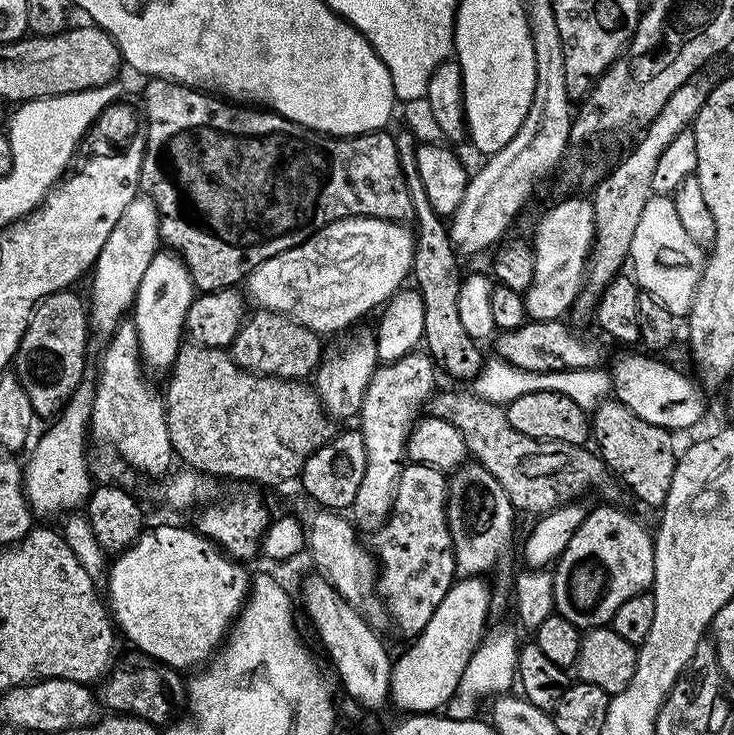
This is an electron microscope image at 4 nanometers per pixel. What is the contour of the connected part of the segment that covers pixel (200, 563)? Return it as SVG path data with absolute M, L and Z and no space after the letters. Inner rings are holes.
M160 524L157 526L157 528L149 527L147 530L140 533L140 537L132 543L129 548L127 548L124 552L119 553L115 557L116 560L107 565L106 568L106 585L108 584L108 596L106 592L106 600L107 603L110 605L110 615L114 621L115 627L117 629L120 628L122 631L124 631L125 636L128 638L129 642L133 644L134 647L136 647L135 651L137 653L143 654L159 663L162 664L169 664L171 668L177 669L177 670L185 670L184 668L192 668L191 670L199 669L201 666L207 665L209 661L211 661L212 657L216 655L217 652L220 651L231 627L233 624L236 623L236 617L240 614L240 609L243 608L245 600L248 598L248 594L250 591L250 572L247 572L245 565L241 563L241 561L232 559L231 556L228 555L227 552L224 551L223 548L220 547L220 545L215 544L213 540L208 539L207 536L203 536L199 530L197 530L195 527L192 528L175 528L172 524Z

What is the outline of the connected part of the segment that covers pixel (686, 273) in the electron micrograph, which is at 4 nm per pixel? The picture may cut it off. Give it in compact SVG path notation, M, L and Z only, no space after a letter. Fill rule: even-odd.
M653 194L643 207L642 218L638 218L638 227L634 229L630 272L637 285L658 298L672 316L687 317L700 276L704 273L705 259L702 249L687 236L682 221L678 219L678 210L674 210L671 195Z

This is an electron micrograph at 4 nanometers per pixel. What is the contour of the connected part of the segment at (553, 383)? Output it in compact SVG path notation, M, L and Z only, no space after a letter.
M492 358L474 377L474 391L484 400L501 406L506 406L514 398L522 398L522 394L557 392L566 394L566 398L574 398L574 402L578 402L578 406L582 406L586 410L594 410L603 400L609 399L612 392L612 378L607 371L595 368L583 368L573 372L527 372L502 359Z

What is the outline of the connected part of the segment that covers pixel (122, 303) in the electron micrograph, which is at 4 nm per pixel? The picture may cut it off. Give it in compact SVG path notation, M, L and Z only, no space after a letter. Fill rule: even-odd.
M137 195L136 199L130 202L130 206L122 210L114 230L110 230L110 238L106 238L106 246L102 246L90 272L92 300L90 296L88 323L93 333L111 334L120 327L135 305L138 286L142 282L142 274L146 274L146 266L154 262L156 253L161 251L161 248L160 215L147 195Z

